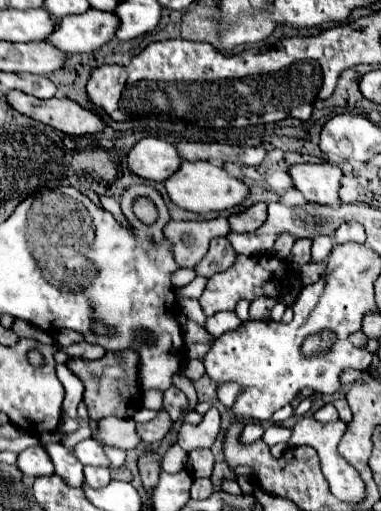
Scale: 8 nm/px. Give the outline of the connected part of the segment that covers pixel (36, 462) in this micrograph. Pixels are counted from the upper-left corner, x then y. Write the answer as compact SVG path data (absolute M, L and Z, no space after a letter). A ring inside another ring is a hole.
M35 445L35 447L21 451L17 459L17 467L29 477L53 475L53 463L49 461L49 455L45 453L43 445Z

